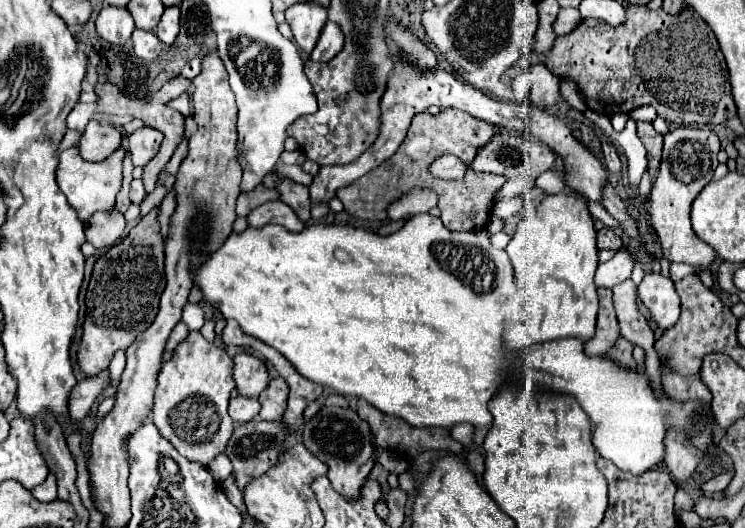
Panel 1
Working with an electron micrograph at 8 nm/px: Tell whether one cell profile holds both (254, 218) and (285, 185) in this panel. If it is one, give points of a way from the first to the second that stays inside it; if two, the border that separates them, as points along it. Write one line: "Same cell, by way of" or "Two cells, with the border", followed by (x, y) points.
Two cells, with the border (280, 199), (288, 204), (298, 215), (298, 218), (306, 224)

